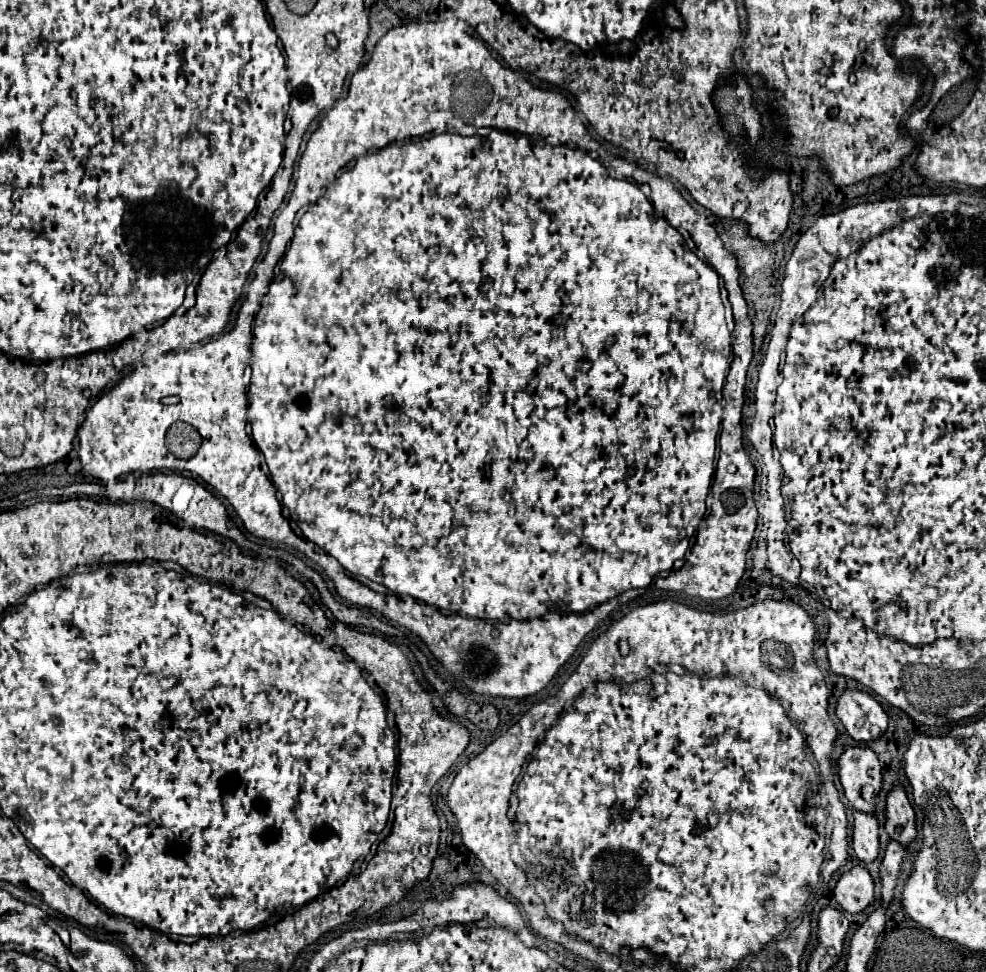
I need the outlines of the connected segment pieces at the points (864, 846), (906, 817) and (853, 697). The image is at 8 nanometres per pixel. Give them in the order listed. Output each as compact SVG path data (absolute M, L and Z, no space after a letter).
M852 808L854 816L854 830L852 830L852 848L858 860L864 864L872 862L878 856L878 822L874 816L866 816L864 812L858 812Z
M894 784L892 790L888 792L884 814L886 814L884 828L892 840L906 846L916 838L916 814L902 786Z
M846 688L836 702L836 716L854 740L870 742L886 732L888 716L868 692Z

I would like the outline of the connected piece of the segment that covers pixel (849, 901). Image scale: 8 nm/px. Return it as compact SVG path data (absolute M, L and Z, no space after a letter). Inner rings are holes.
M864 866L844 872L834 888L834 898L846 912L860 912L874 900L874 882Z

